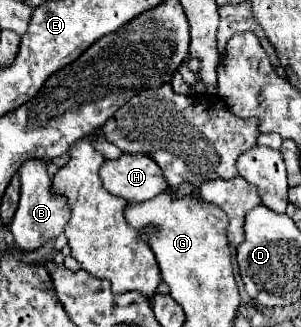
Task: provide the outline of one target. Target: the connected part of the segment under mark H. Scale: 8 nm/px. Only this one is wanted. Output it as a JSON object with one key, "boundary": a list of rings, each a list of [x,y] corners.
{"boundary":[[[124,153],[118,159],[106,159],[100,167],[100,179],[112,195],[126,201],[148,201],[168,187],[158,165],[140,153]]]}

